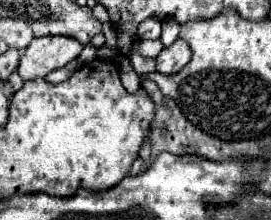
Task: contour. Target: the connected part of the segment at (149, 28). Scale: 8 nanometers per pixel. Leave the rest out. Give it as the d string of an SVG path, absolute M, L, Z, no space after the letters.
M152 18L140 22L140 26L138 26L138 38L140 40L144 40L144 38L150 38L150 40L160 38L160 22L152 20Z

